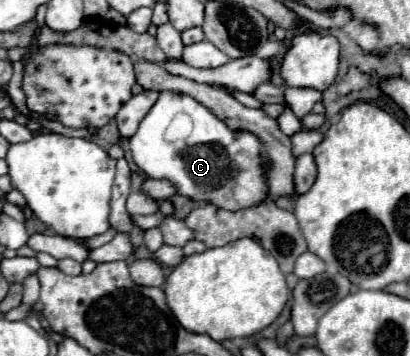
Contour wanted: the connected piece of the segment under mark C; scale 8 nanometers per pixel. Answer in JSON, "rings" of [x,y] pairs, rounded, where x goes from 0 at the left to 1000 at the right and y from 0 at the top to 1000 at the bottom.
{"rings":[[[393,256],[383,289],[315,396],[334,469],[368,503],[412,503],[437,548],[524,570],[554,593],[612,581],[651,553],[641,469],[632,469],[632,396],[622,379],[563,368],[461,267]]]}

